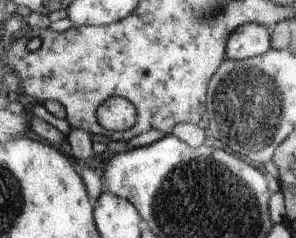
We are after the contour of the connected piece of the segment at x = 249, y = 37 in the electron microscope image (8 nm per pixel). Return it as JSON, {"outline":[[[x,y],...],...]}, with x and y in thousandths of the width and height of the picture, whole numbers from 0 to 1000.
{"outline":[[[834,97],[777,151],[767,244],[834,252],[922,206],[922,126],[882,97]]]}

